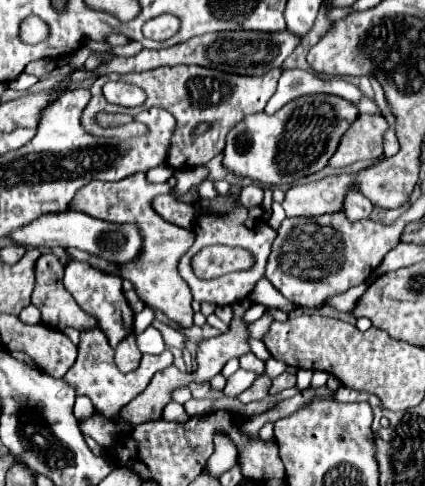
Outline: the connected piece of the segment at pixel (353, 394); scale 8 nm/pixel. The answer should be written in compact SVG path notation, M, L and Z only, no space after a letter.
M339 387L339 389L335 391L335 401L339 401L339 403L367 401L367 403L371 403L371 407L373 407L373 395L371 395L371 393L365 393L365 391L355 391L355 389L349 389L349 387Z

